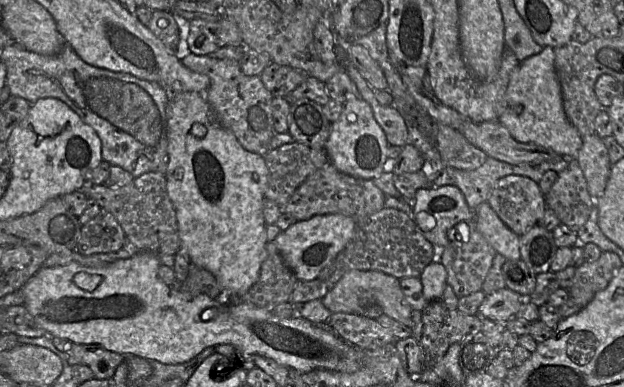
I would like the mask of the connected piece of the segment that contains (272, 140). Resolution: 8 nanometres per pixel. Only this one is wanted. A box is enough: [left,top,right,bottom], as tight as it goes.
[180,53,294,156]

